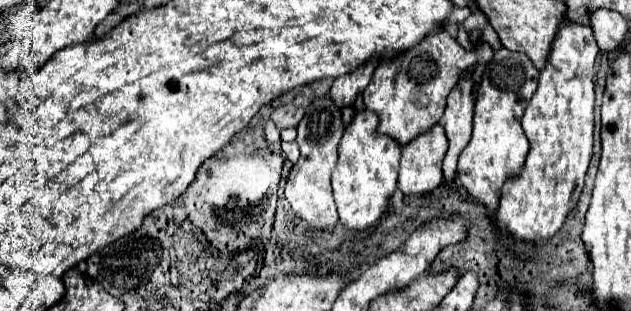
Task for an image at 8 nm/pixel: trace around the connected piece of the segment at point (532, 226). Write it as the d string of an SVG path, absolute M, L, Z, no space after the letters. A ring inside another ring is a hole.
M560 23L546 67L540 71L538 89L528 103L522 129L530 141L524 167L516 179L502 187L498 221L524 241L548 239L560 231L570 209L578 203L584 175L592 157L594 133L594 85L592 65L596 65L598 45L592 29L582 23Z

